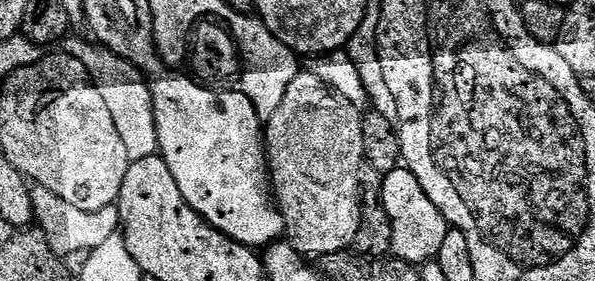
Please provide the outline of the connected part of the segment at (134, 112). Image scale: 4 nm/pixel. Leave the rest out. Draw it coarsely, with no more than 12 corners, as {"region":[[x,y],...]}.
{"region":[[75,38],[66,53],[94,80],[132,162],[158,153],[144,74]]}

